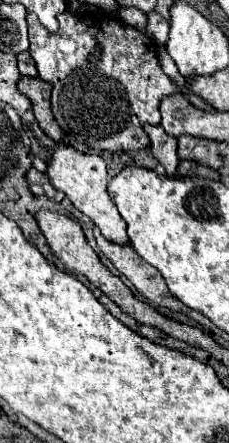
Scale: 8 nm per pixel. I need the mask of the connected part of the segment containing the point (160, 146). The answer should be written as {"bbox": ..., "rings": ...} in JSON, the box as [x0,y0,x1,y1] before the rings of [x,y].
{"bbox":[144,125,178,175],"rings":[[[146,125],[144,127],[148,137],[150,137],[150,147],[152,147],[152,155],[158,159],[158,163],[162,165],[166,175],[174,175],[176,167],[178,167],[178,155],[176,155],[176,137],[170,137],[162,125]]]}

